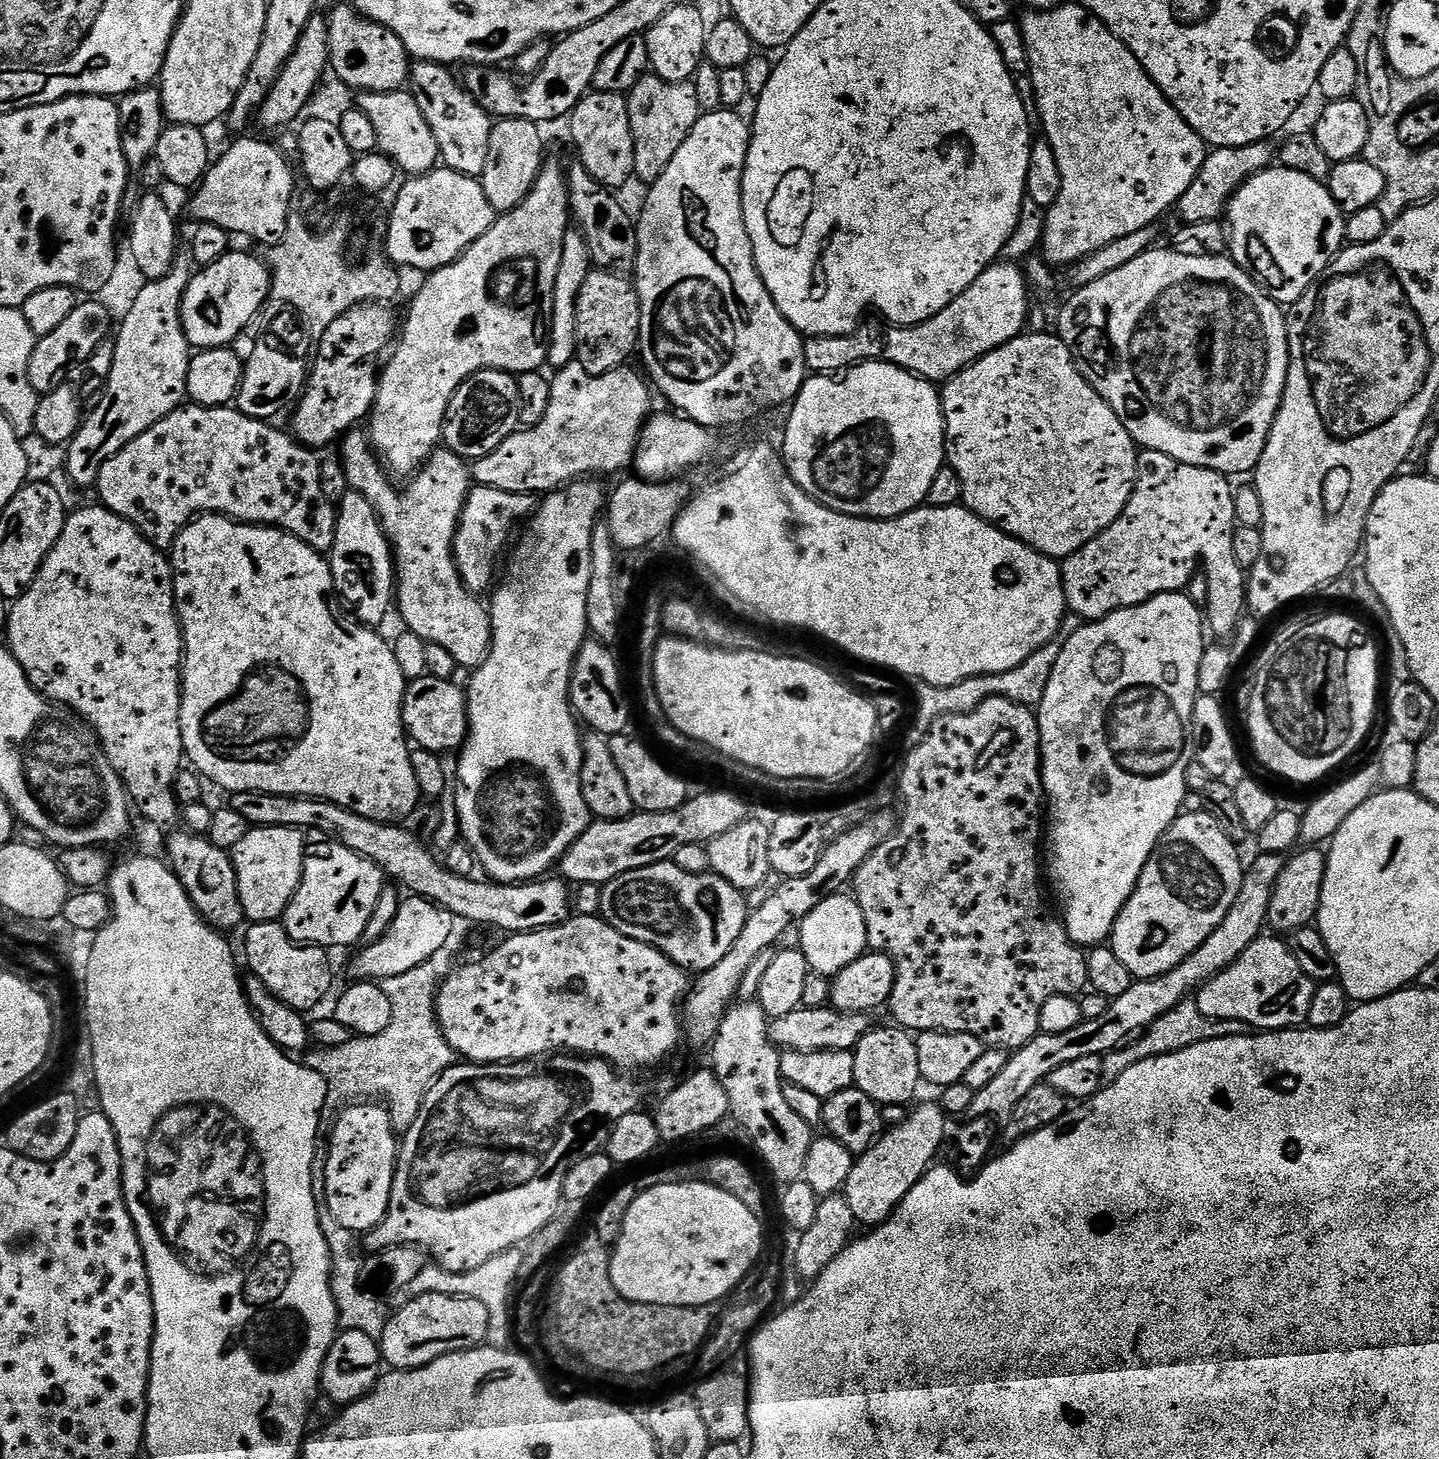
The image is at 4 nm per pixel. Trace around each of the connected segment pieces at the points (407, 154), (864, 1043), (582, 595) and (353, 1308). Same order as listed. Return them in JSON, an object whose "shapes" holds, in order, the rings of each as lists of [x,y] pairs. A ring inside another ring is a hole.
{"shapes":[[[[411,91],[361,92],[358,99],[360,112],[370,118],[378,134],[379,151],[390,157],[401,173],[408,172],[404,174],[409,177],[423,176],[441,163],[440,147],[434,138],[434,130],[430,130],[430,122],[422,118],[422,110],[418,110],[418,102]]],[[[899,1026],[891,1027],[873,1027],[857,1042],[852,1052],[851,1083],[881,1106],[907,1105],[908,1099],[915,1094],[916,1087],[921,1087],[922,1084],[915,1039],[905,1029]]],[[[581,478],[565,487],[547,493],[539,501],[538,507],[532,513],[523,529],[524,537],[512,556],[512,565],[508,568],[508,577],[500,589],[497,587],[491,593],[490,615],[492,618],[492,646],[488,650],[487,658],[480,667],[471,673],[472,681],[466,684],[468,697],[468,737],[464,739],[459,749],[460,761],[454,772],[454,788],[456,784],[456,816],[460,819],[460,832],[463,843],[471,848],[476,855],[477,865],[485,868],[487,875],[497,884],[515,884],[526,880],[543,877],[559,863],[561,857],[570,850],[570,846],[579,836],[588,829],[590,813],[586,806],[586,798],[582,794],[580,775],[584,765],[584,746],[582,732],[576,729],[577,717],[569,703],[569,688],[571,686],[572,668],[575,666],[576,656],[580,647],[589,635],[587,624],[587,588],[591,578],[591,538],[592,532],[598,523],[596,515],[603,513],[606,508],[606,492],[599,488],[599,483],[588,478]]],[[[327,1206],[320,1208],[320,1225],[322,1234],[326,1238],[326,1246],[332,1255],[332,1293],[334,1302],[340,1311],[340,1328],[343,1330],[362,1330],[362,1334],[370,1334],[370,1338],[379,1341],[380,1335],[384,1333],[384,1327],[390,1315],[390,1308],[387,1308],[376,1296],[367,1296],[360,1286],[364,1270],[362,1256],[356,1253],[358,1248],[357,1233],[346,1230],[330,1214]]]]}

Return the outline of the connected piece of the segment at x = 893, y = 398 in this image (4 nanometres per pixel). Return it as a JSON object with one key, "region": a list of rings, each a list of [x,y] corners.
{"region":[[[869,360],[857,364],[855,368],[847,369],[839,378],[832,374],[812,374],[805,380],[800,393],[790,405],[792,413],[788,416],[788,425],[784,428],[784,448],[782,455],[788,473],[794,482],[807,496],[812,496],[819,504],[825,504],[830,510],[841,512],[847,516],[863,516],[874,520],[890,520],[894,516],[901,516],[913,512],[927,501],[930,486],[938,470],[945,467],[946,453],[944,450],[944,406],[941,393],[935,383],[915,376],[897,364],[886,364],[880,360]]]}

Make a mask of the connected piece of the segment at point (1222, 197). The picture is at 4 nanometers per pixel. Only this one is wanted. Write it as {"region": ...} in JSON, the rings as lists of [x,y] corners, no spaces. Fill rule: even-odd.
{"region":[[[1259,140],[1246,146],[1234,146],[1233,148],[1212,148],[1202,162],[1202,170],[1190,182],[1186,194],[1177,202],[1174,209],[1175,215],[1181,216],[1185,225],[1196,224],[1200,221],[1219,221],[1227,213],[1228,203],[1232,196],[1244,183],[1273,167],[1278,152],[1275,147],[1271,148],[1268,140]]]}

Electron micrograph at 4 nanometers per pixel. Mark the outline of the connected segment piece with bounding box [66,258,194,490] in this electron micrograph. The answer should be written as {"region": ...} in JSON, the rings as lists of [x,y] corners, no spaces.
{"region":[[[177,259],[166,278],[150,280],[143,285],[145,288],[133,298],[124,321],[121,324],[119,321],[114,332],[114,366],[103,385],[104,397],[97,402],[96,409],[89,416],[87,413],[83,417],[75,436],[66,444],[66,471],[78,489],[91,489],[102,466],[110,457],[134,442],[138,434],[150,430],[150,426],[162,422],[162,418],[166,418],[185,403],[188,395],[188,371],[194,352],[184,333],[180,307],[193,275],[193,265],[187,259]]]}

